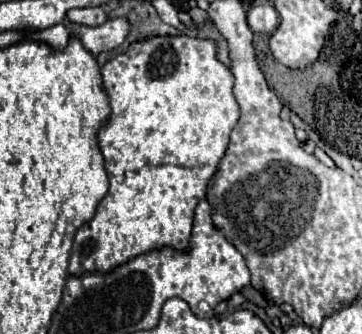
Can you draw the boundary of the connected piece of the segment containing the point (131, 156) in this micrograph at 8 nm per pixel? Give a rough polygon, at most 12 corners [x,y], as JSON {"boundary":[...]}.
{"boundary":[[206,39],[102,67],[110,179],[68,273],[190,249],[238,121]]}

